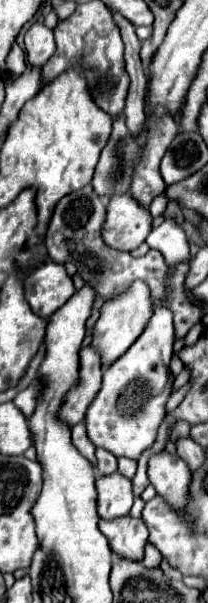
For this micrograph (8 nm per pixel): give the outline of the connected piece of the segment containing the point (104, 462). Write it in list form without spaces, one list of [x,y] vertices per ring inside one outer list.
[[[97,448],[95,450],[95,456],[97,456],[97,470],[101,472],[101,474],[111,474],[111,472],[117,472],[117,458],[111,454],[111,452],[107,452],[107,450],[103,450],[103,448]]]

